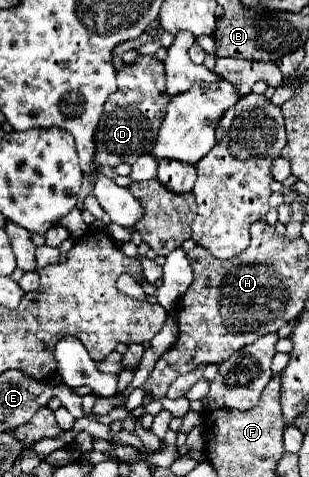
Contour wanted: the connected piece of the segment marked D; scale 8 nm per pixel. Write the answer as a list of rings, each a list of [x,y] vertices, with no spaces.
[[[152,55],[140,57],[136,63],[124,65],[124,69],[118,71],[118,91],[108,97],[96,131],[98,151],[94,161],[98,167],[116,167],[120,163],[134,165],[138,157],[152,151],[170,101],[170,95],[164,91],[164,79],[164,63]]]

